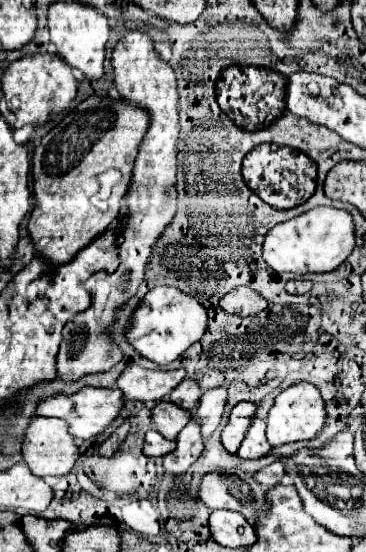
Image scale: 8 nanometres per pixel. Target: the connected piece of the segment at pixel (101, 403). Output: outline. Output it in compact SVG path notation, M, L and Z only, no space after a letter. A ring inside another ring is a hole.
M82 387L80 391L72 395L56 393L50 395L36 405L36 415L44 417L58 417L68 423L68 431L76 439L92 439L98 433L102 433L118 415L122 407L122 391L112 391L112 389L96 389L96 387Z

